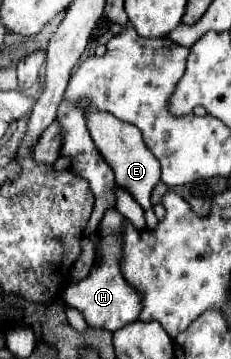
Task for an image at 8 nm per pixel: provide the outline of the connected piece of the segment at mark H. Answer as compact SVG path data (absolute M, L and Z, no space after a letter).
M105 210L101 224L99 224L99 258L91 266L91 272L87 278L83 278L77 284L67 286L65 290L65 304L75 306L85 322L93 328L105 328L105 330L119 330L125 324L131 324L139 320L141 308L143 308L143 296L139 290L129 286L125 276L121 274L121 262L123 262L123 244L119 240L119 234L123 234L125 218L115 210Z

